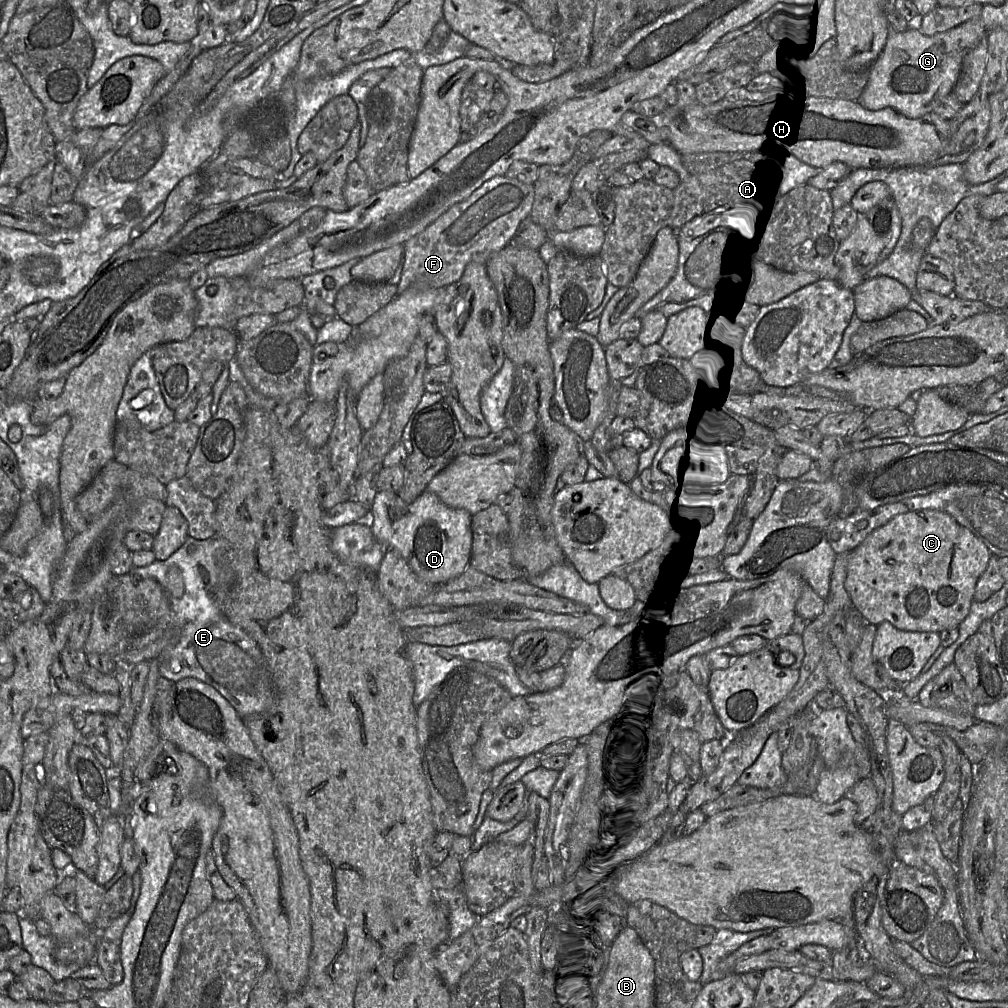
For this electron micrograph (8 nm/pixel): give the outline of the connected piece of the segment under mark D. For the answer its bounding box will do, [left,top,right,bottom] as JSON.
[369,490,473,588]

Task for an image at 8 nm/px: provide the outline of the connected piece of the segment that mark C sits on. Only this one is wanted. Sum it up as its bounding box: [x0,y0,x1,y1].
[844,510,991,632]

